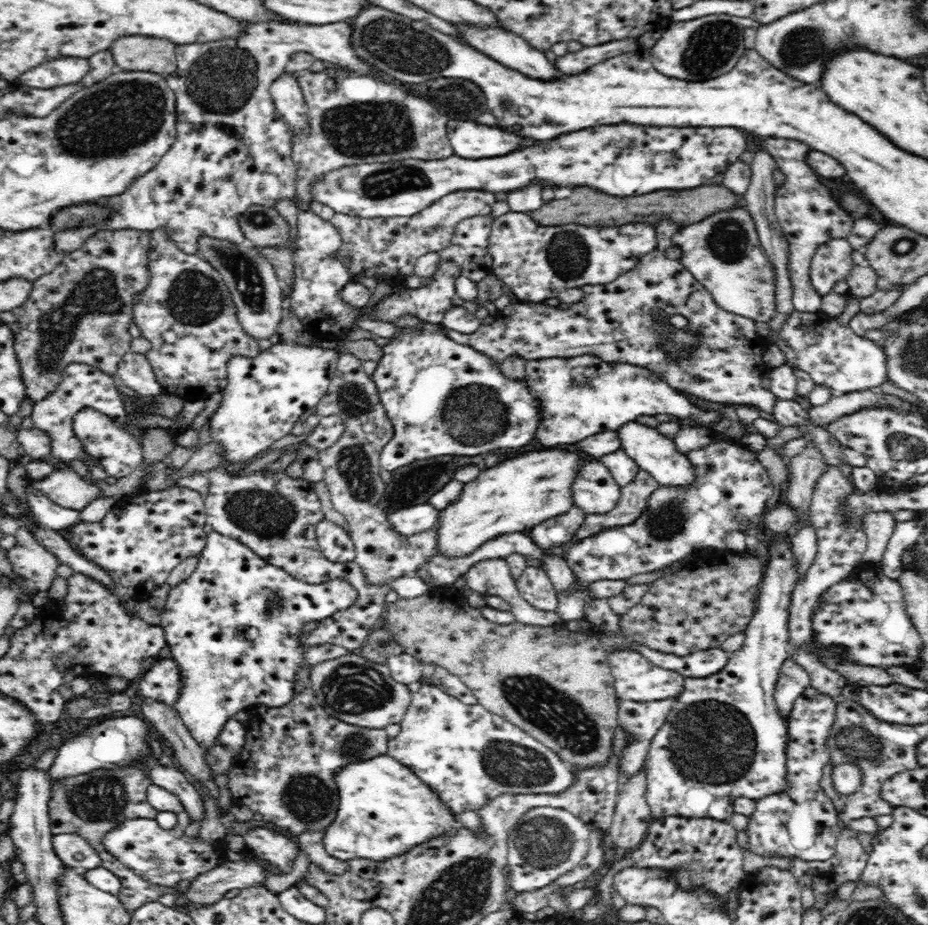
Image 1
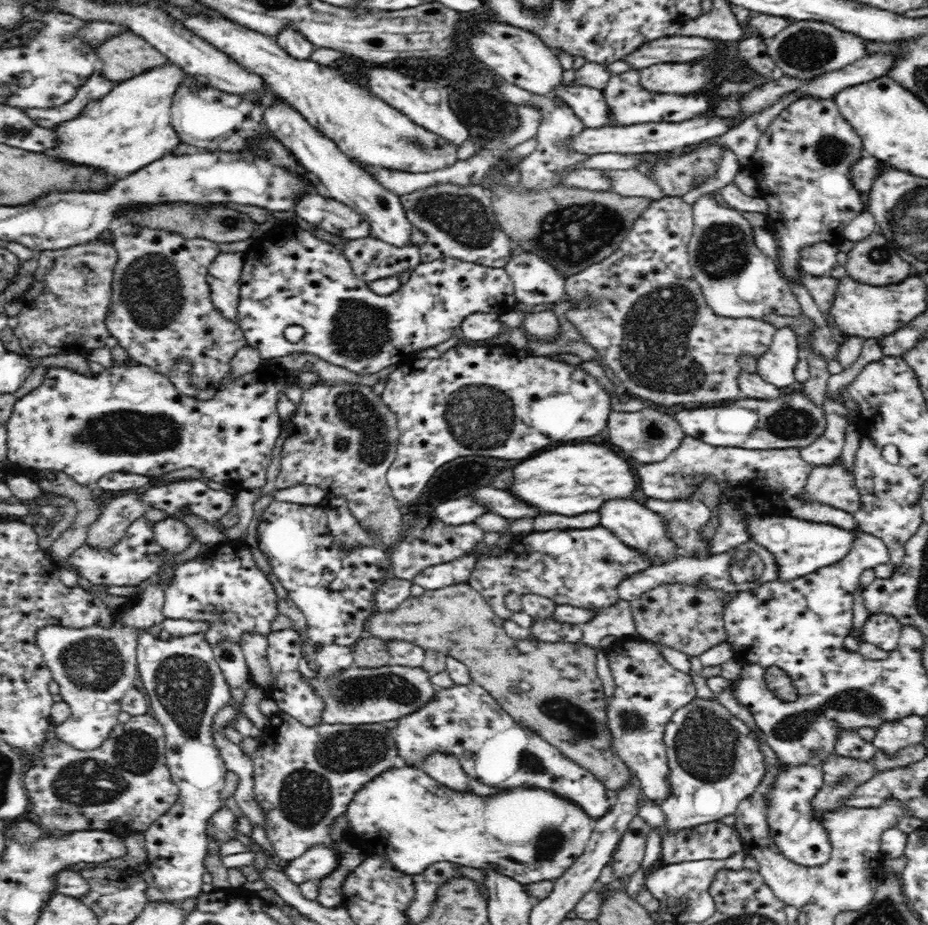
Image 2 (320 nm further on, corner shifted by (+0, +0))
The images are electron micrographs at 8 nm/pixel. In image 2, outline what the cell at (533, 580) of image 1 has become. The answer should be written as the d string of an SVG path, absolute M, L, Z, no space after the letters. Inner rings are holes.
M535 594L522 595L523 611L530 615L534 622L530 627L530 637L538 641L555 643L580 643L582 627L567 622L557 622L553 617L555 603L546 597Z

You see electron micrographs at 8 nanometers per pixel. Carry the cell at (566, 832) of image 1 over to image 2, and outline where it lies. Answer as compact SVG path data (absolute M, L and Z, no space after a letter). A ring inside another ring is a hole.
M406 764L402 768L389 768L388 771L383 772L368 784L365 784L350 801L345 815L349 820L354 836L366 840L366 846L369 846L368 853L385 856L396 867L396 870L399 870L400 872L405 872L406 874L414 876L424 872L431 864L448 861L456 863L457 865L470 866L470 868L477 868L478 870L486 872L492 869L492 871L498 871L498 873L508 876L522 885L535 884L542 880L556 881L560 878L584 852L586 843L590 840L594 824L594 819L591 816L588 816L588 814L582 810L581 806L578 806L574 801L559 796L557 793L551 792L550 790L514 787L512 790L502 790L502 792L496 792L496 794L490 794L490 796L478 796L470 790L454 790L453 788L444 786L442 783L434 780L434 778L428 773L425 773L422 769Z

